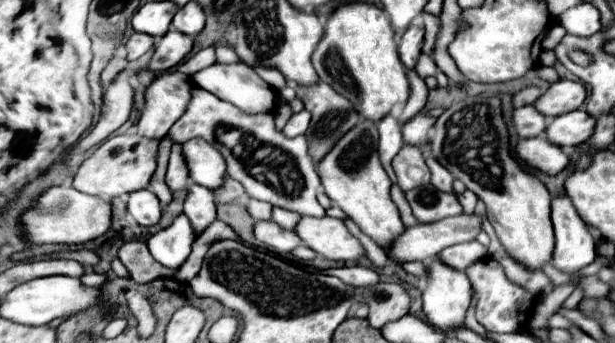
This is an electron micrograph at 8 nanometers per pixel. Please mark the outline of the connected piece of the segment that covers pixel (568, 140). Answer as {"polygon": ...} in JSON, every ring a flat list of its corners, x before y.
{"polygon":[[576,109,568,115,550,119,546,127,546,139,560,147,564,145,578,147,590,141,594,133,594,125,596,125,596,119,592,115,588,115,584,109]]}

